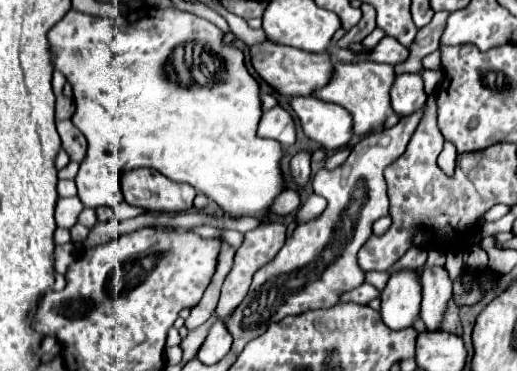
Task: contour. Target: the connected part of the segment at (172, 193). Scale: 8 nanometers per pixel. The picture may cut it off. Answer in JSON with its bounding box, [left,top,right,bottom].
[121,169,195,213]

